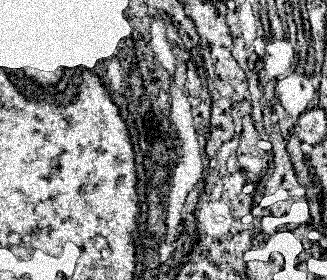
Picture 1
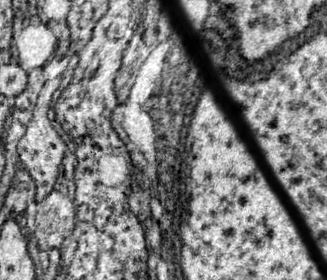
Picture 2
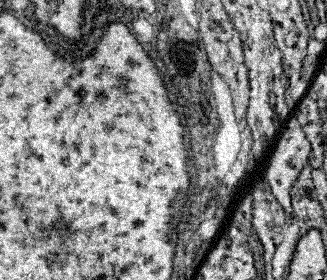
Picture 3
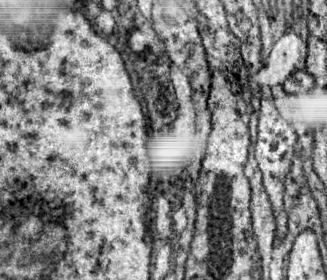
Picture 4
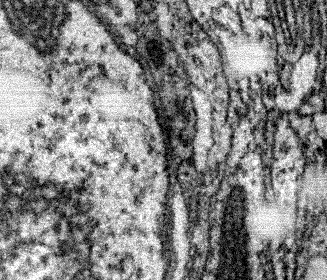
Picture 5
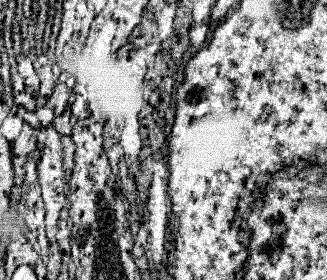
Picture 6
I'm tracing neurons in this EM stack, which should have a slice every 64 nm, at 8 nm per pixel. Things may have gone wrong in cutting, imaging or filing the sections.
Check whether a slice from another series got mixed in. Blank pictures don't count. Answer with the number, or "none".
none

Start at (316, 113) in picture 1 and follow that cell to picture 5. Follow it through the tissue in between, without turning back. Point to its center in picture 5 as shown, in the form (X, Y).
(315, 103)

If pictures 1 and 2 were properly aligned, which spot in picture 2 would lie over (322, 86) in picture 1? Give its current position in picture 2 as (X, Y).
(9, 34)

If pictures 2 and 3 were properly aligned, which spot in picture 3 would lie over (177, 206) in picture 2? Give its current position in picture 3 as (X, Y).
(179, 221)

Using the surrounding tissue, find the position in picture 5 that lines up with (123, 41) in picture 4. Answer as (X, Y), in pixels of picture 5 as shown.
(142, 56)

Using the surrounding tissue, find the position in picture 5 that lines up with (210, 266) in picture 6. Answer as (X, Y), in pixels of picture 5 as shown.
(131, 269)

